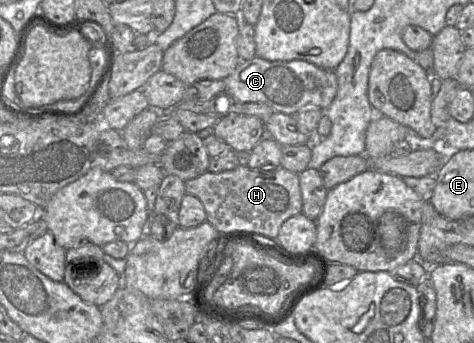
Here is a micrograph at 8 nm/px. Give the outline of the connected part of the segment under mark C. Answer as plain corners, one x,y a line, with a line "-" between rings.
259,57
240,61
232,74
224,80
225,91
241,102
264,103
274,112
295,115
302,109
317,107
326,110
336,96
338,89
337,76
334,70
326,70
305,60
268,61

